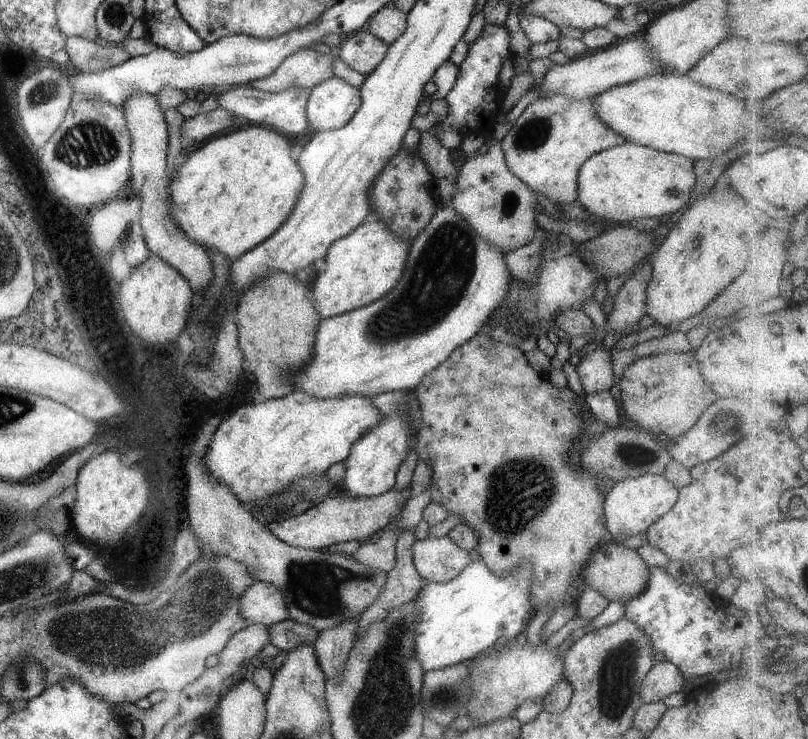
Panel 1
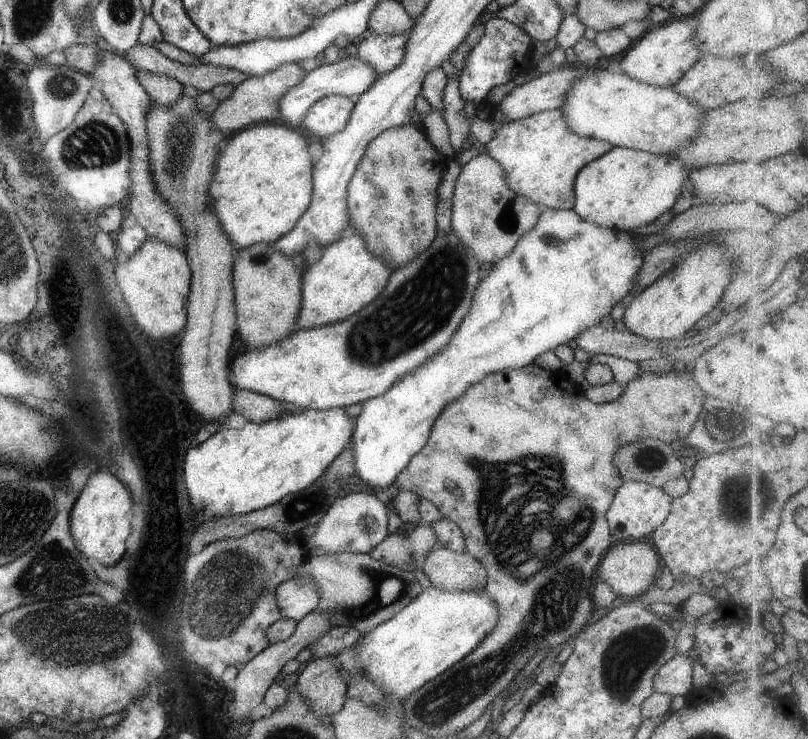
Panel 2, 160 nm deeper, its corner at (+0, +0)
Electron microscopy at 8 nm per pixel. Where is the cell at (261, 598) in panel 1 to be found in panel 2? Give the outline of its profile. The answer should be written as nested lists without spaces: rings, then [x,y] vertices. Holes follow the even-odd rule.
[[[295,575],[282,582],[274,595],[280,616],[295,622],[315,608],[319,600],[318,586],[309,575]]]

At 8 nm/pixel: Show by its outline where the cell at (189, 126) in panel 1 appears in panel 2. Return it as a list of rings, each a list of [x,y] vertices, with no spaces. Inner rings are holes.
[[[283,63],[277,68],[264,72],[261,76],[247,77],[235,86],[233,92],[219,103],[219,106],[209,115],[210,121],[229,139],[240,129],[260,122],[269,122],[278,117],[278,100],[296,84],[299,84],[307,74],[295,63]]]

